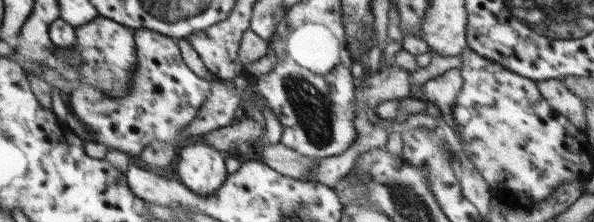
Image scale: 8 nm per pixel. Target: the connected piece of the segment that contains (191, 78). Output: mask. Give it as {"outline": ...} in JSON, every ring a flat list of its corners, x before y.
{"outline":[[135,29,134,34,138,63,132,75,130,91,126,95,108,97,88,79,82,79,75,85,74,92,66,97,69,110,86,126,90,134,89,147,86,148,90,158,104,160,109,148,116,148,130,158,135,158,154,140,173,142,180,136,180,132,189,128,194,118,198,116,202,103,211,93,211,81,198,77,182,60,177,40,150,29]]}

